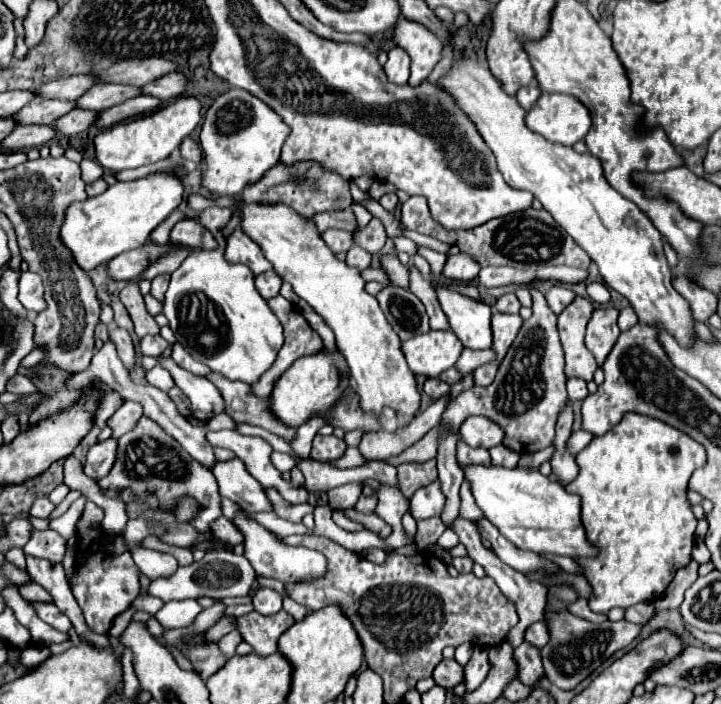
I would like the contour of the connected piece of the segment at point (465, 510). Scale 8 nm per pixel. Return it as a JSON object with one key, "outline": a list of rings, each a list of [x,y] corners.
{"outline":[[[466,481],[460,487],[460,498],[460,517],[471,521],[484,518],[484,514],[478,509],[478,505],[474,505],[474,497],[470,497],[470,487],[466,485]]]}

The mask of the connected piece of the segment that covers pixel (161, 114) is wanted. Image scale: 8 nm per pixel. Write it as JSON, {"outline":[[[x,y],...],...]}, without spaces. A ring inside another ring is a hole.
{"outline":[[[178,97],[178,101],[172,101],[164,109],[160,109],[152,115],[146,115],[138,121],[102,129],[94,137],[96,159],[102,167],[106,167],[110,171],[136,169],[142,165],[162,161],[182,143],[182,139],[186,135],[190,135],[196,129],[198,121],[200,121],[200,101],[196,97]]]}

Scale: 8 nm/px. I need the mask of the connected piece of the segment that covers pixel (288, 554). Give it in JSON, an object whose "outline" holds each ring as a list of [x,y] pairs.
{"outline":[[[244,513],[234,519],[234,525],[244,535],[244,547],[246,547],[244,555],[246,555],[246,559],[250,561],[250,565],[254,567],[254,571],[258,575],[274,577],[274,579],[278,579],[282,583],[292,583],[292,581],[308,581],[308,579],[314,579],[314,577],[322,577],[322,573],[326,571],[326,559],[322,557],[322,553],[312,551],[312,549],[284,545],[276,535],[266,531],[256,521],[248,519]]]}

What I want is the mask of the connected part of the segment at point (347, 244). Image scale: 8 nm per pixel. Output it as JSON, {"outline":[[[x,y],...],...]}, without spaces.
{"outline":[[[328,229],[326,233],[322,233],[324,243],[334,251],[348,251],[352,247],[352,233],[350,231],[338,231],[338,229]]]}

